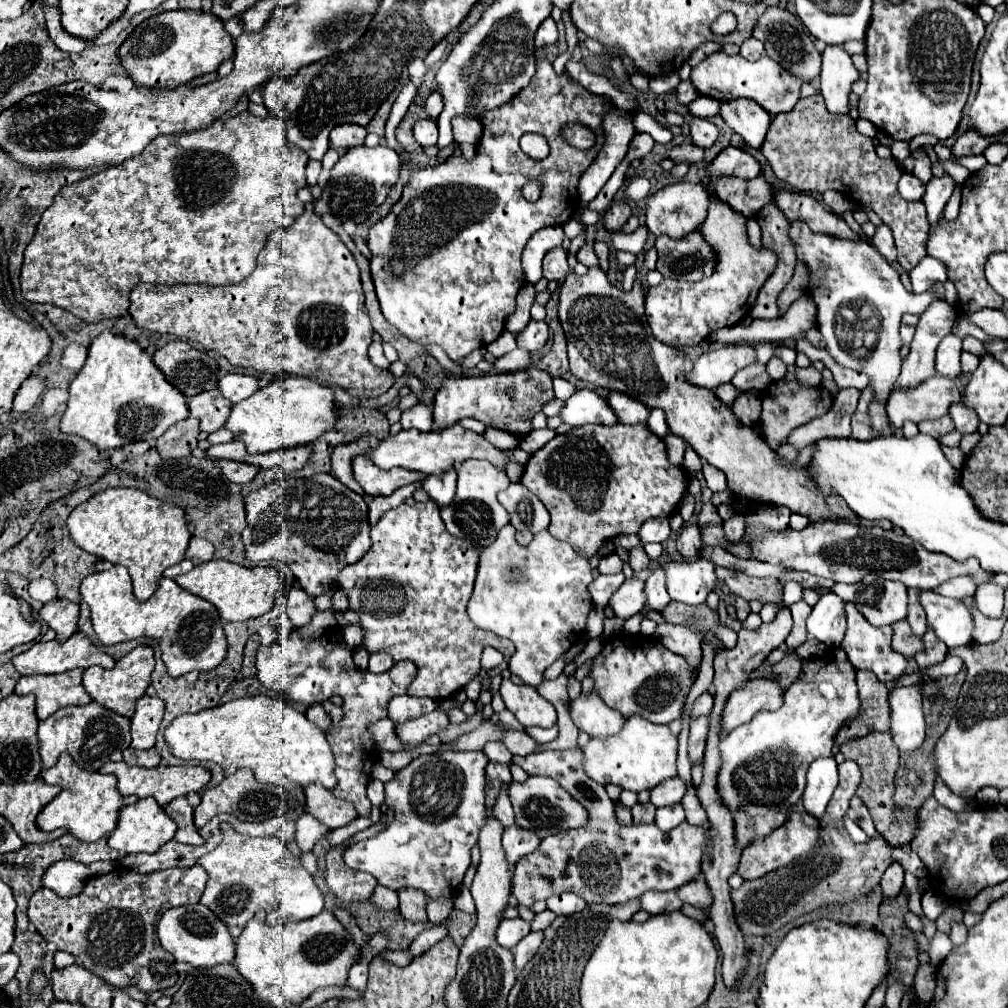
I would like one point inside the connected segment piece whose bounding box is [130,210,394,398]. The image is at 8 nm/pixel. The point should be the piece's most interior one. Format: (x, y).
(302, 309)

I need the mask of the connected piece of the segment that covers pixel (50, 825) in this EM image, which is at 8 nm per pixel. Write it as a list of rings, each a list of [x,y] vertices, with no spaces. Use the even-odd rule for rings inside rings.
[[[62,754],[58,758],[56,766],[42,770],[40,778],[48,784],[58,784],[62,788],[62,792],[40,812],[40,816],[36,818],[36,824],[44,832],[52,832],[56,828],[66,828],[70,834],[78,836],[78,840],[84,840],[84,842],[92,842],[104,834],[110,834],[118,824],[120,810],[138,800],[138,796],[122,796],[118,792],[116,776],[80,768],[72,760],[70,754]]]

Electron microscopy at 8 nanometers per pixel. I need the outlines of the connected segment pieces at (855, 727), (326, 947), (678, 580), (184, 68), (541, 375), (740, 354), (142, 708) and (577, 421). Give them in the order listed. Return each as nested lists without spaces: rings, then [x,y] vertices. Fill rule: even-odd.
[[[860,670],[856,674],[856,682],[860,690],[862,714],[854,722],[848,722],[838,732],[836,736],[838,744],[866,736],[872,730],[878,730],[878,732],[890,730],[890,704],[888,704],[886,684],[876,680],[876,676],[872,676],[872,672],[868,670]]]
[[[322,910],[314,918],[282,926],[268,926],[266,912],[258,912],[238,938],[234,964],[260,998],[278,1006],[282,1002],[302,1002],[316,988],[344,986],[356,956],[358,948],[352,936],[328,910]]]
[[[712,560],[668,562],[668,592],[676,602],[690,606],[702,604],[716,582],[716,564]]]
[[[174,10],[142,22],[120,48],[122,64],[128,76],[142,86],[158,86],[160,90],[172,90],[208,72],[216,72],[218,66],[234,56],[234,40],[228,38],[224,22],[208,12]]]
[[[538,368],[508,372],[508,374],[482,374],[482,376],[460,376],[446,378],[434,396],[434,430],[448,428],[462,418],[474,418],[486,426],[508,430],[516,436],[524,436],[532,430],[532,418],[542,410],[546,402],[554,398],[552,378],[548,372]],[[514,390],[514,396],[506,394]]]
[[[748,344],[718,346],[696,360],[694,372],[688,374],[688,380],[696,386],[716,390],[718,384],[730,382],[738,370],[746,368],[754,360],[756,360],[756,352]]]
[[[142,696],[136,702],[136,714],[132,718],[132,744],[130,748],[148,750],[156,744],[156,734],[164,716],[164,700],[158,696]]]
[[[592,388],[576,390],[566,400],[566,406],[560,412],[560,416],[572,428],[584,426],[584,424],[606,424],[606,426],[618,424],[618,416],[614,414],[614,410]]]

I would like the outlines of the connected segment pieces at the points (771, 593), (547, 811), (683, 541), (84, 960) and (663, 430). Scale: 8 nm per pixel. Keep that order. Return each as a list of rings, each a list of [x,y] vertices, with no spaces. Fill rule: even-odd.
[[[738,574],[738,578],[728,578],[724,584],[736,594],[742,596],[744,600],[760,600],[764,604],[774,604],[774,606],[784,606],[782,604],[782,584],[774,578],[750,578]]]
[[[528,776],[526,782],[512,782],[508,792],[516,814],[516,824],[534,830],[540,838],[564,832],[568,828],[580,828],[580,824],[584,824],[584,820],[588,818],[584,808],[576,804],[576,800],[572,800],[572,796],[568,796],[568,792],[564,792],[564,788],[560,788],[560,784],[556,784],[556,780],[552,778]]]
[[[686,524],[678,534],[678,552],[684,558],[694,558],[698,546],[700,546],[700,532],[696,532],[696,524]]]
[[[200,864],[192,868],[158,870],[150,874],[138,874],[126,868],[116,868],[110,874],[90,878],[86,888],[72,898],[62,898],[50,888],[40,888],[30,898],[28,918],[32,928],[36,928],[36,932],[40,932],[48,942],[58,944],[58,950],[74,954],[84,968],[88,968],[92,974],[106,980],[110,986],[114,988],[136,986],[144,992],[164,990],[176,984],[178,972],[174,968],[174,962],[176,962],[174,956],[162,948],[156,936],[156,924],[164,914],[166,906],[176,908],[176,906],[188,906],[188,904],[200,902],[206,880],[208,880],[208,874]]]
[[[652,410],[652,412],[650,412],[648,426],[650,426],[650,430],[652,430],[656,436],[660,436],[660,438],[664,438],[664,436],[668,434],[668,424],[664,424],[664,414],[662,414],[660,410]]]

